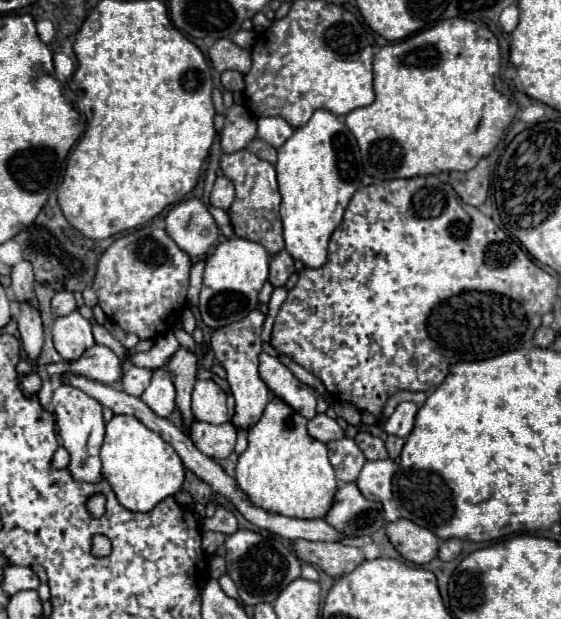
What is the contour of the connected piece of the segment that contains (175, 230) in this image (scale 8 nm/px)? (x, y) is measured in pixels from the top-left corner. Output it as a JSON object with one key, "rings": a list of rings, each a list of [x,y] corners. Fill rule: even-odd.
{"rings":[[[200,200],[178,202],[166,216],[166,232],[194,260],[206,258],[220,238],[220,230]]]}

